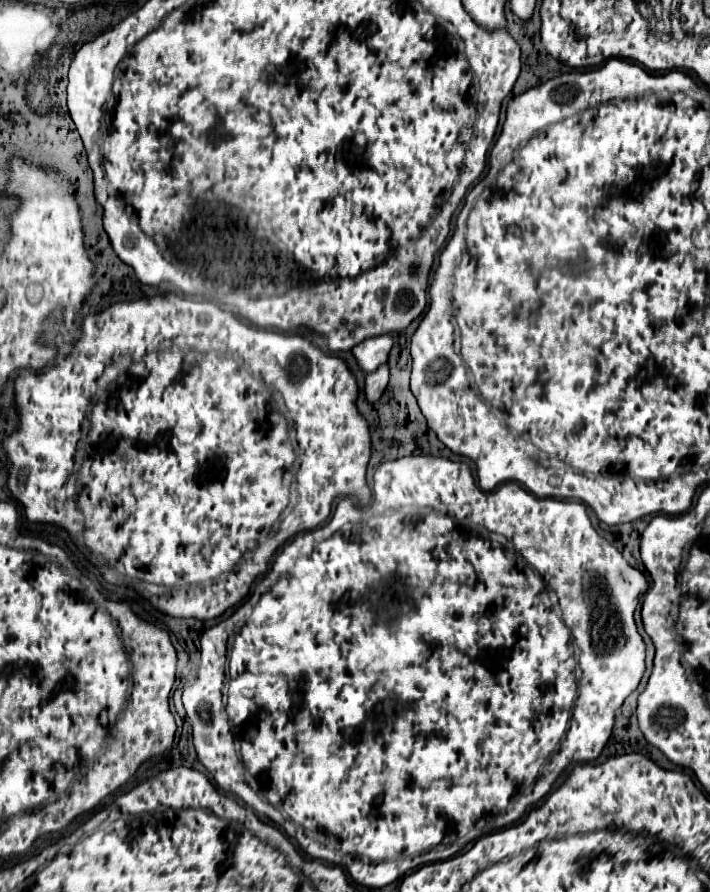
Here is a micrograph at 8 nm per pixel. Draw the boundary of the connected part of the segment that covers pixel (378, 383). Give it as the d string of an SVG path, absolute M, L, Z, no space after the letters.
M388 363L380 365L376 371L366 375L366 397L368 397L368 401L374 403L376 399L380 399L386 385L388 385Z

